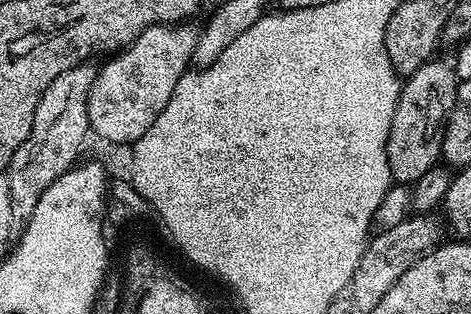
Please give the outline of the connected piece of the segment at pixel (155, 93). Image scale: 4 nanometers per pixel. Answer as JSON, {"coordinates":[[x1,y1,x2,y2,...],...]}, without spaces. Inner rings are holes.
{"coordinates":[[181,22,175,26,170,24,155,24,150,26,137,36,127,48,117,51,111,57,112,60,105,68,99,69,96,81,92,84,92,89,88,92,88,127,93,133,97,132,104,140,109,140,112,144,131,145,162,114,166,102,174,94,181,77,184,76,190,61,192,60,192,51,196,48,197,29,187,28,188,24]]}

